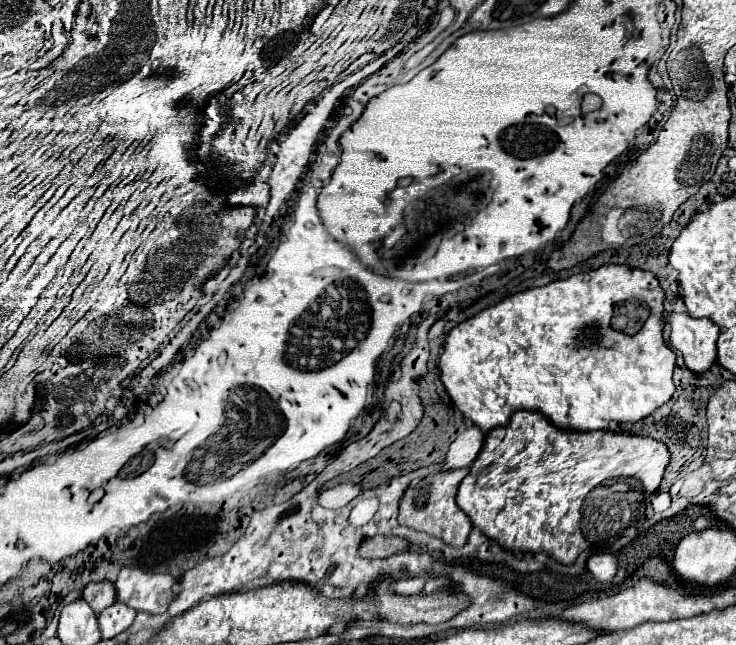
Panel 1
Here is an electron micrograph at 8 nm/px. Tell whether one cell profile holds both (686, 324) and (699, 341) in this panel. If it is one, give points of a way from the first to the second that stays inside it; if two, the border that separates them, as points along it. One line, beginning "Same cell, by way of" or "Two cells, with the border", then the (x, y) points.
Same cell, by way of (699, 330)

